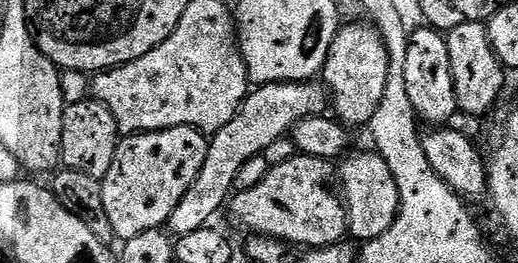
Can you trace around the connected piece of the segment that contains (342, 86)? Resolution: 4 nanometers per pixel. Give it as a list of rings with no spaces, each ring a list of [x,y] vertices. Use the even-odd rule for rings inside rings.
[[[345,22],[341,26],[340,31],[334,37],[334,41],[330,45],[330,53],[324,62],[324,70],[322,72],[322,82],[330,96],[330,107],[334,112],[335,118],[340,123],[347,125],[349,128],[362,128],[368,125],[374,113],[377,112],[378,105],[381,104],[382,95],[386,88],[387,79],[387,49],[383,43],[383,39],[379,32],[371,22],[364,23],[348,23]]]

